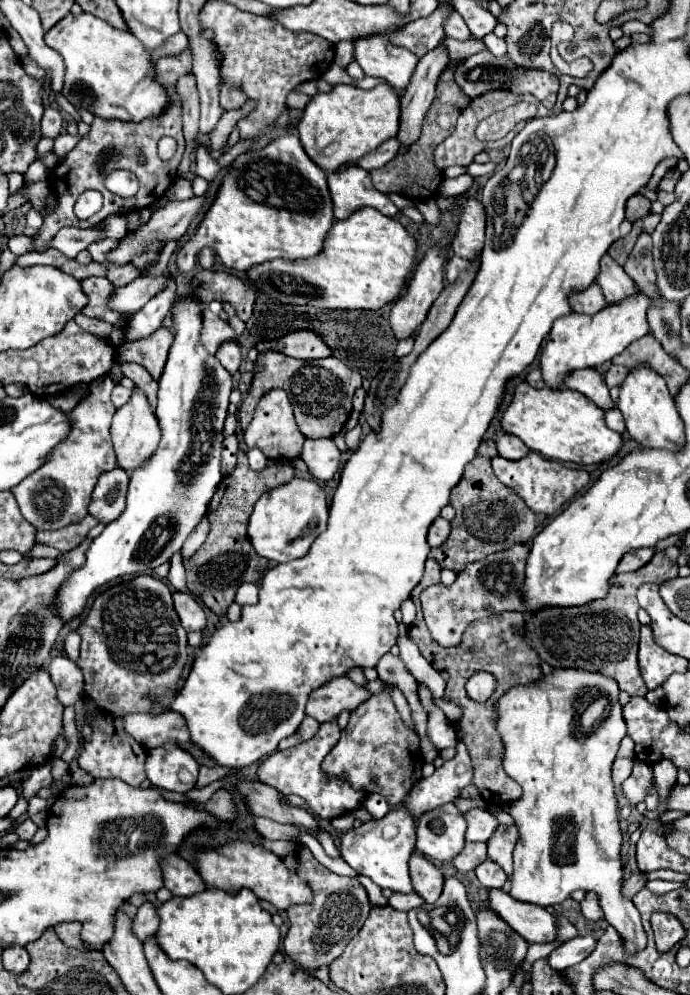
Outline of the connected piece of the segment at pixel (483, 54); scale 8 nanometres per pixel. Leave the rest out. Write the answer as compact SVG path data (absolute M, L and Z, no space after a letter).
M487 49L471 55L469 59L465 59L465 63L459 65L459 69L455 69L455 81L459 83L459 87L471 97L477 99L487 91L495 91L495 89L507 89L515 95L525 95L531 93L533 97L537 97L547 109L551 109L555 105L555 97L559 91L559 79L557 75L543 71L543 69L533 69L533 67L521 67L515 65L511 61L511 57L505 53L503 57L495 57L493 53L489 53Z

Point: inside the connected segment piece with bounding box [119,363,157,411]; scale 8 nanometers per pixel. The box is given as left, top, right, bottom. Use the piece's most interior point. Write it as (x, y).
(139, 375)

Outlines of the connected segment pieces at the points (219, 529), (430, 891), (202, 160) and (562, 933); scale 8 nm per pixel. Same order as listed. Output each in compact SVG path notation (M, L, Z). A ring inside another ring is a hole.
M239 451L239 461L237 461L237 471L229 477L225 477L223 485L215 491L209 509L207 509L207 519L211 523L211 531L207 541L201 545L199 551L195 551L191 557L183 559L185 571L187 571L187 587L193 595L197 595L205 607L209 607L215 615L225 615L227 607L233 603L235 593L241 583L259 583L269 561L259 557L249 543L247 537L247 523L249 515L253 511L253 505L257 499L277 487L287 483L287 461L269 461L267 467L259 473L251 471L247 467L247 455L245 451ZM259 475L261 475L261 489L259 489Z
M415 853L409 861L409 873L415 893L423 897L425 903L435 903L439 899L439 893L443 891L441 869L435 867L431 861L427 861L423 855Z
M197 157L197 167L195 167L197 177L203 177L207 183L211 183L215 181L219 171L221 171L221 165L213 157Z
M555 915L555 917L559 917L559 939L561 941L567 941L577 935L577 929L573 927L573 923L567 917L563 917L563 915Z

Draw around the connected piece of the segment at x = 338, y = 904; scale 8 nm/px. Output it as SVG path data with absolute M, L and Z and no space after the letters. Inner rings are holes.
M303 847L299 853L299 865L301 867L297 873L305 877L305 881L309 879L313 889L313 903L295 905L287 911L291 927L283 941L283 951L303 969L315 971L323 965L331 965L343 953L347 943L361 931L365 919L369 917L371 903L367 899L365 887L357 879L341 877L323 869L307 847Z

